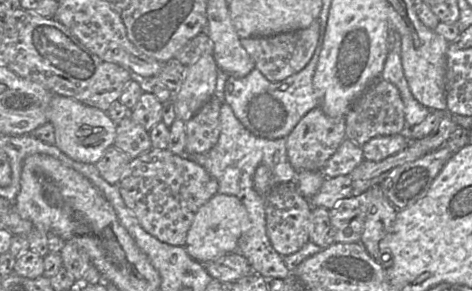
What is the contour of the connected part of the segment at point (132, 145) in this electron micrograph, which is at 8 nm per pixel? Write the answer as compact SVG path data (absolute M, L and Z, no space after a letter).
M126 116L117 124L114 145L131 159L153 148L149 132L130 116Z

